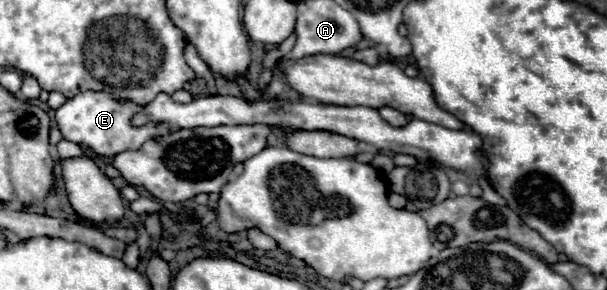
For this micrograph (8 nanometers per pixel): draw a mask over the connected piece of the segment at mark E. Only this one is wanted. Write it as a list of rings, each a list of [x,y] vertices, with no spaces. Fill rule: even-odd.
[[[88,90],[80,96],[66,100],[66,104],[56,110],[56,124],[58,124],[64,140],[86,146],[90,152],[94,152],[98,156],[116,156],[124,150],[138,150],[150,138],[168,134],[168,130],[170,130],[168,124],[146,124],[140,128],[132,128],[130,118],[136,112],[140,112],[140,108],[142,106],[126,102],[126,100],[124,102],[112,100],[106,92]]]

